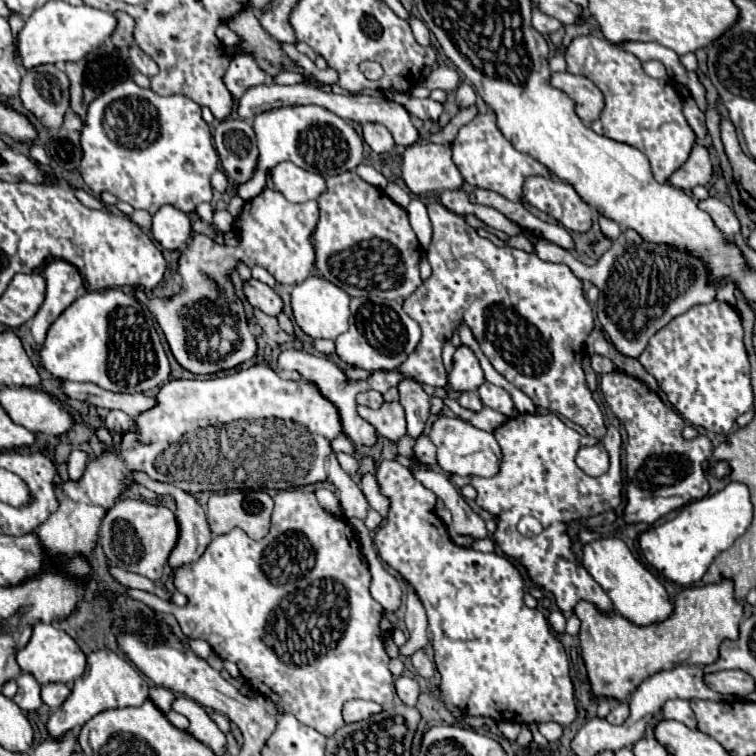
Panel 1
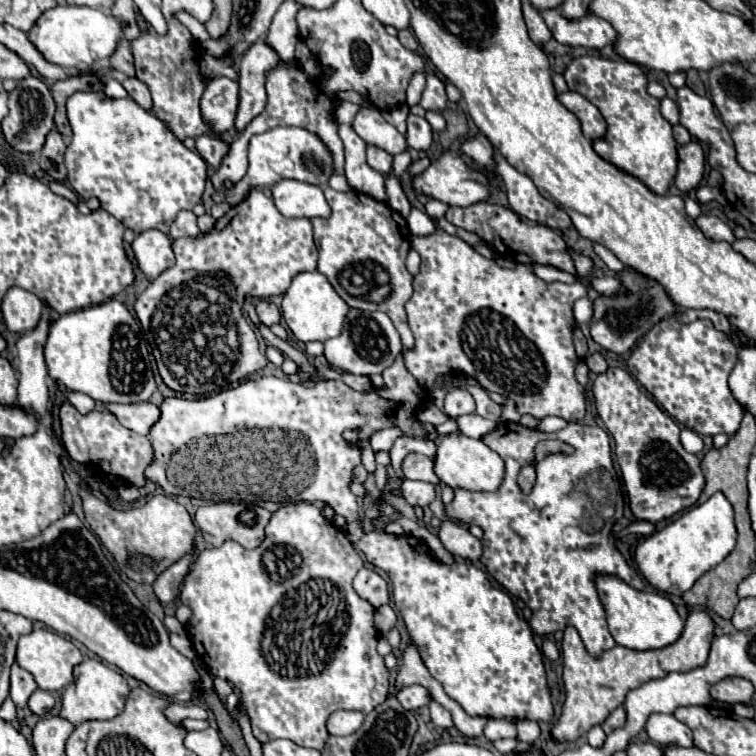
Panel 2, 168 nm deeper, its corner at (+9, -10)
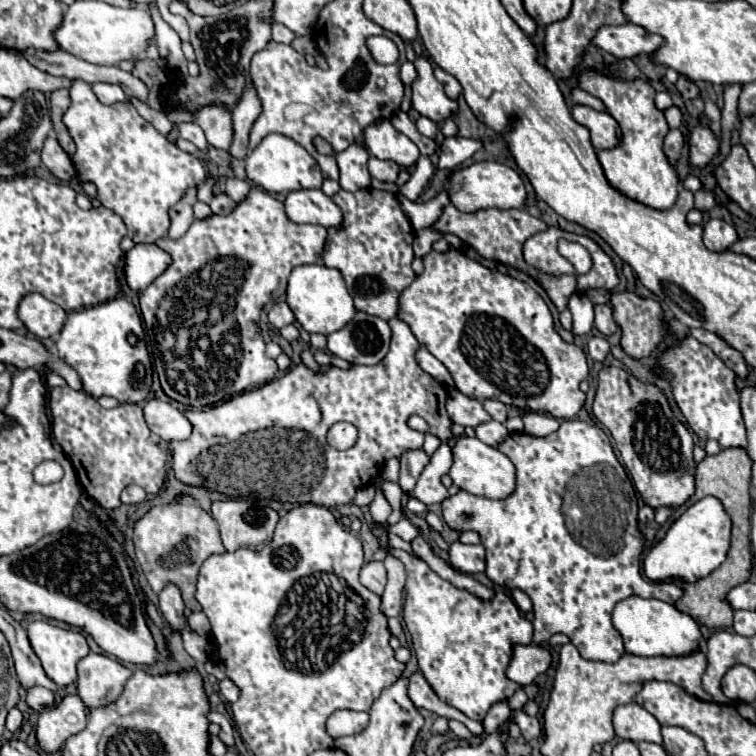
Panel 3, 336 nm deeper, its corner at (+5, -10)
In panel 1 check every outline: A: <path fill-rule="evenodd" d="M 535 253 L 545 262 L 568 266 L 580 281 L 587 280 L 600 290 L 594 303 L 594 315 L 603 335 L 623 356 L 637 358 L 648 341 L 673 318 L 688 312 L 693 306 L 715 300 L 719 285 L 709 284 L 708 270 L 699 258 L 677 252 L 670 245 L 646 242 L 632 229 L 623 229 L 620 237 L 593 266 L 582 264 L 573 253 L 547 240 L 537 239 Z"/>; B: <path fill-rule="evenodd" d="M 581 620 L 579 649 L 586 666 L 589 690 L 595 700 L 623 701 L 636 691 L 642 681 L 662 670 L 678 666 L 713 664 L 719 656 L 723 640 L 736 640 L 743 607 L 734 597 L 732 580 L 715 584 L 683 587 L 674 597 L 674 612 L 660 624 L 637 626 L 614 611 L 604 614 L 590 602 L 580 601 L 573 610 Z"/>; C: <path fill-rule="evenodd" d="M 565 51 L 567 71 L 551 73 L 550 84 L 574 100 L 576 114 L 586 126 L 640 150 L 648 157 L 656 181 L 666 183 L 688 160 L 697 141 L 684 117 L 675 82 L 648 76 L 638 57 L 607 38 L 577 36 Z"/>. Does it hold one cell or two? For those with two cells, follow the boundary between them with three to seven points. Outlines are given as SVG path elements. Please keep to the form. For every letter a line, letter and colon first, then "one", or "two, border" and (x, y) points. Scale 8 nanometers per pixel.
A: one
B: one
C: two, border (567, 71), (587, 77), (599, 89), (604, 98), (604, 104), (598, 118), (589, 126)

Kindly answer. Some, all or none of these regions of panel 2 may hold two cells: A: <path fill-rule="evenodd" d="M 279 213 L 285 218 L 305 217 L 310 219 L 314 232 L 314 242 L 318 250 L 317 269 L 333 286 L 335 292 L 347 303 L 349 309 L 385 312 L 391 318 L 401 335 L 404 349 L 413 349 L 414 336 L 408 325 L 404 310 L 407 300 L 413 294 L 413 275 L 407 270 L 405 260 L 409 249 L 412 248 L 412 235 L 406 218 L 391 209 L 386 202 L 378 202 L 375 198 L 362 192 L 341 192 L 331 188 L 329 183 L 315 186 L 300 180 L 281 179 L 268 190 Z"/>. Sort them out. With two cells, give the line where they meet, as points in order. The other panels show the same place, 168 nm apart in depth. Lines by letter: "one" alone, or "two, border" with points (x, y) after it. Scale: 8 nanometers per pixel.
A: two, border (321, 187), (320, 189), (330, 208), (330, 213), (327, 217), (313, 216), (310, 219)

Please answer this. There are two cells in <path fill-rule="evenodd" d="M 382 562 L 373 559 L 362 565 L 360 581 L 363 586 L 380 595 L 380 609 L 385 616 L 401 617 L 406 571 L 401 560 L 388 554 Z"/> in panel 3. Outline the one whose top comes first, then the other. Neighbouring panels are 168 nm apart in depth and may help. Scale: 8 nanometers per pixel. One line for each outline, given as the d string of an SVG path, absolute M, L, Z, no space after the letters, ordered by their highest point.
M388 554L382 562L387 571L387 583L383 594L380 595L380 609L385 616L401 617L406 571L401 560Z
M376 559L362 565L360 570L360 581L363 586L377 595L383 594L387 583L387 571L383 562Z

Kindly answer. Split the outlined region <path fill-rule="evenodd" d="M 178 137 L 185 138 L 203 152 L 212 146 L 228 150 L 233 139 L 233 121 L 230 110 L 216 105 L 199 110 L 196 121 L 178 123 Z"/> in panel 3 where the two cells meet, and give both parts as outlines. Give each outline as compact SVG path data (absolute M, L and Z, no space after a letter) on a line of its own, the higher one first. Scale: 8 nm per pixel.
M216 105L199 110L196 123L203 129L206 142L217 150L228 150L233 139L233 121L230 110Z
M187 121L178 123L178 137L185 138L197 146L197 148L203 152L207 152L210 148L208 142L206 142L203 129L198 126L196 121Z

